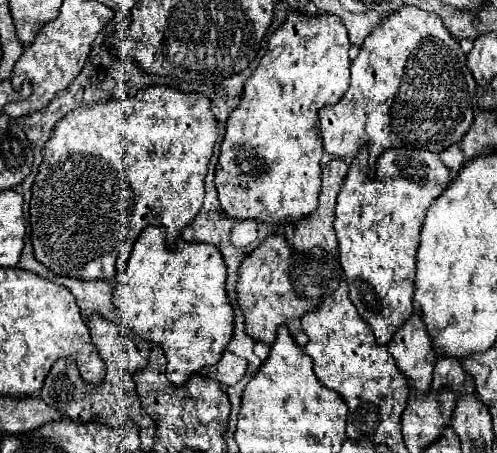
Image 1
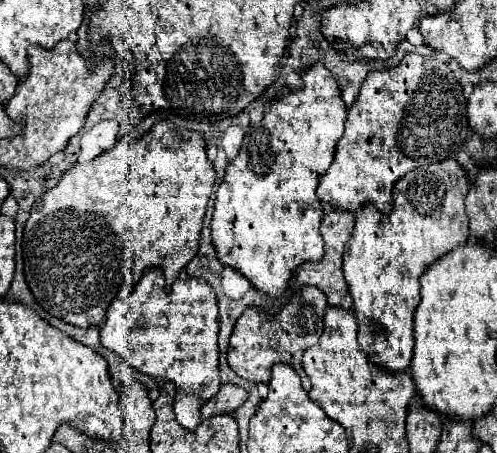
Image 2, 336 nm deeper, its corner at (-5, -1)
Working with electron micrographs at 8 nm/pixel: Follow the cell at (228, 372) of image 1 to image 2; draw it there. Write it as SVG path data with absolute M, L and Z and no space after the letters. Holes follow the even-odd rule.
M227 383L213 399L209 399L209 403L201 407L201 417L211 419L215 415L233 415L245 401L247 401L247 393L241 387Z

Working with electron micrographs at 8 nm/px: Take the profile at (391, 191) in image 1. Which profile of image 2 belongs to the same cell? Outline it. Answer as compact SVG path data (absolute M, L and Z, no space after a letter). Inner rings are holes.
M447 159L443 163L433 163L429 167L419 167L419 169L413 169L409 175L401 177L401 181L397 181L397 187L393 189L393 211L391 215L381 215L373 205L365 205L365 209L361 213L357 213L357 219L355 219L355 229L353 229L353 235L347 243L347 253L343 255L343 273L345 273L345 281L347 281L347 287L349 287L349 293L353 297L353 309L355 309L355 317L359 321L359 343L363 347L363 351L369 355L369 361L377 367L383 367L385 371L389 373L403 373L409 369L409 363L411 363L411 353L413 353L413 315L415 315L415 309L421 301L421 295L419 295L419 277L425 273L425 269L435 263L439 257L447 255L449 251L453 251L455 247L459 247L461 243L465 243L469 239L469 219L467 219L467 213L465 213L465 195L467 195L467 187L469 187L469 181L467 181L467 175L463 171L463 167L455 161L455 159Z

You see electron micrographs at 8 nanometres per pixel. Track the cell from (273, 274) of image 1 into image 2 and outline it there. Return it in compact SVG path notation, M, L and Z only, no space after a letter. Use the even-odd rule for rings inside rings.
M305 287L297 297L293 297L275 317L265 319L259 311L245 311L241 319L237 321L237 327L233 329L229 351L227 351L227 363L229 367L249 383L267 383L271 367L275 363L287 363L293 367L303 383L303 389L311 389L311 381L307 373L301 367L301 357L305 349L313 347L321 333L323 333L323 315L329 307L325 293L317 287Z

